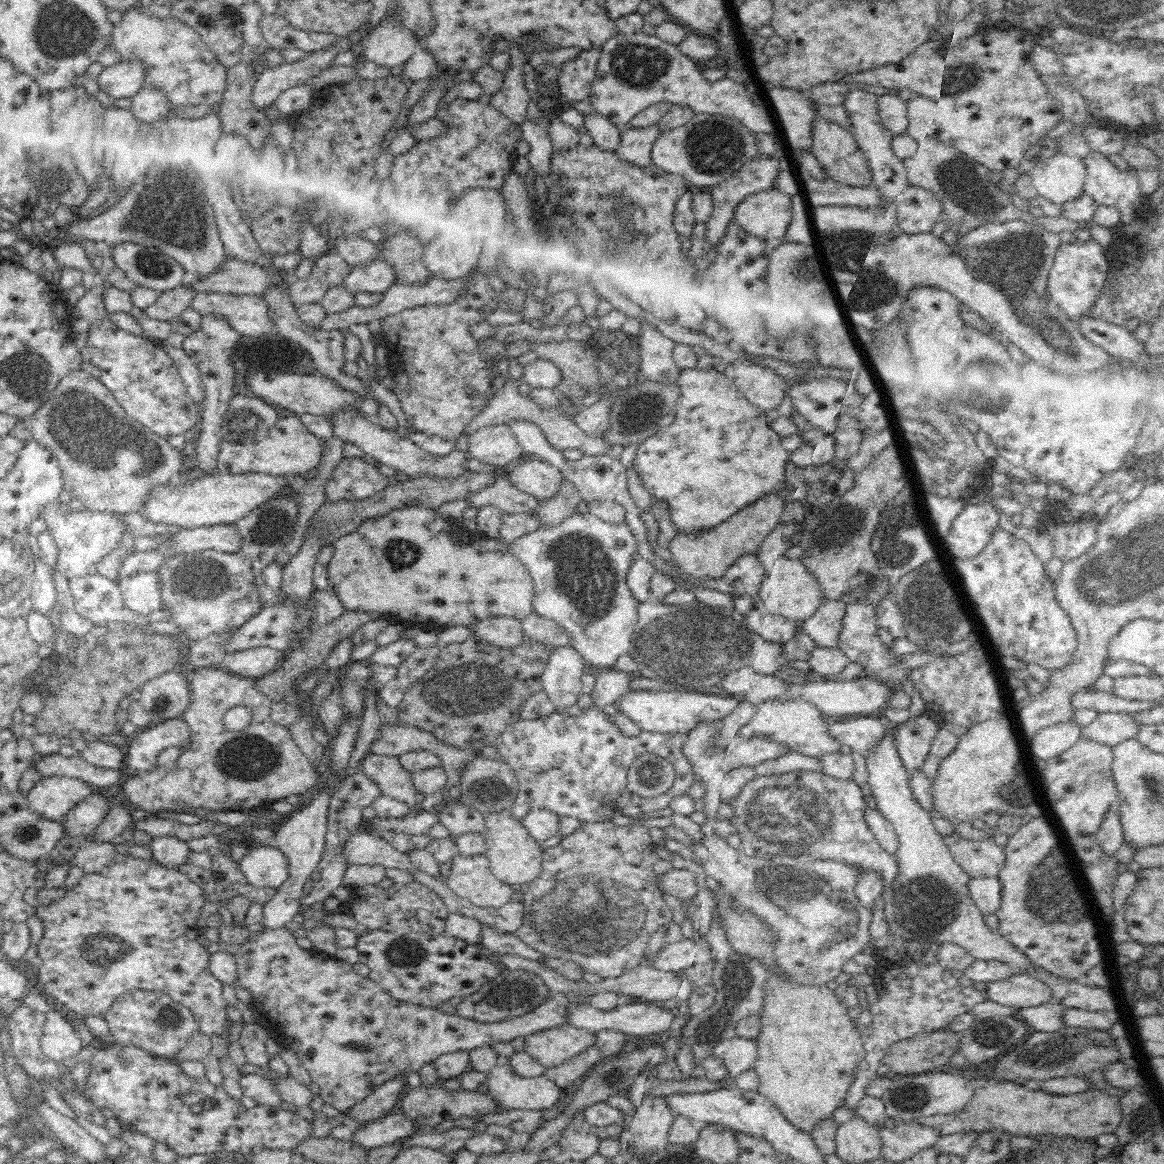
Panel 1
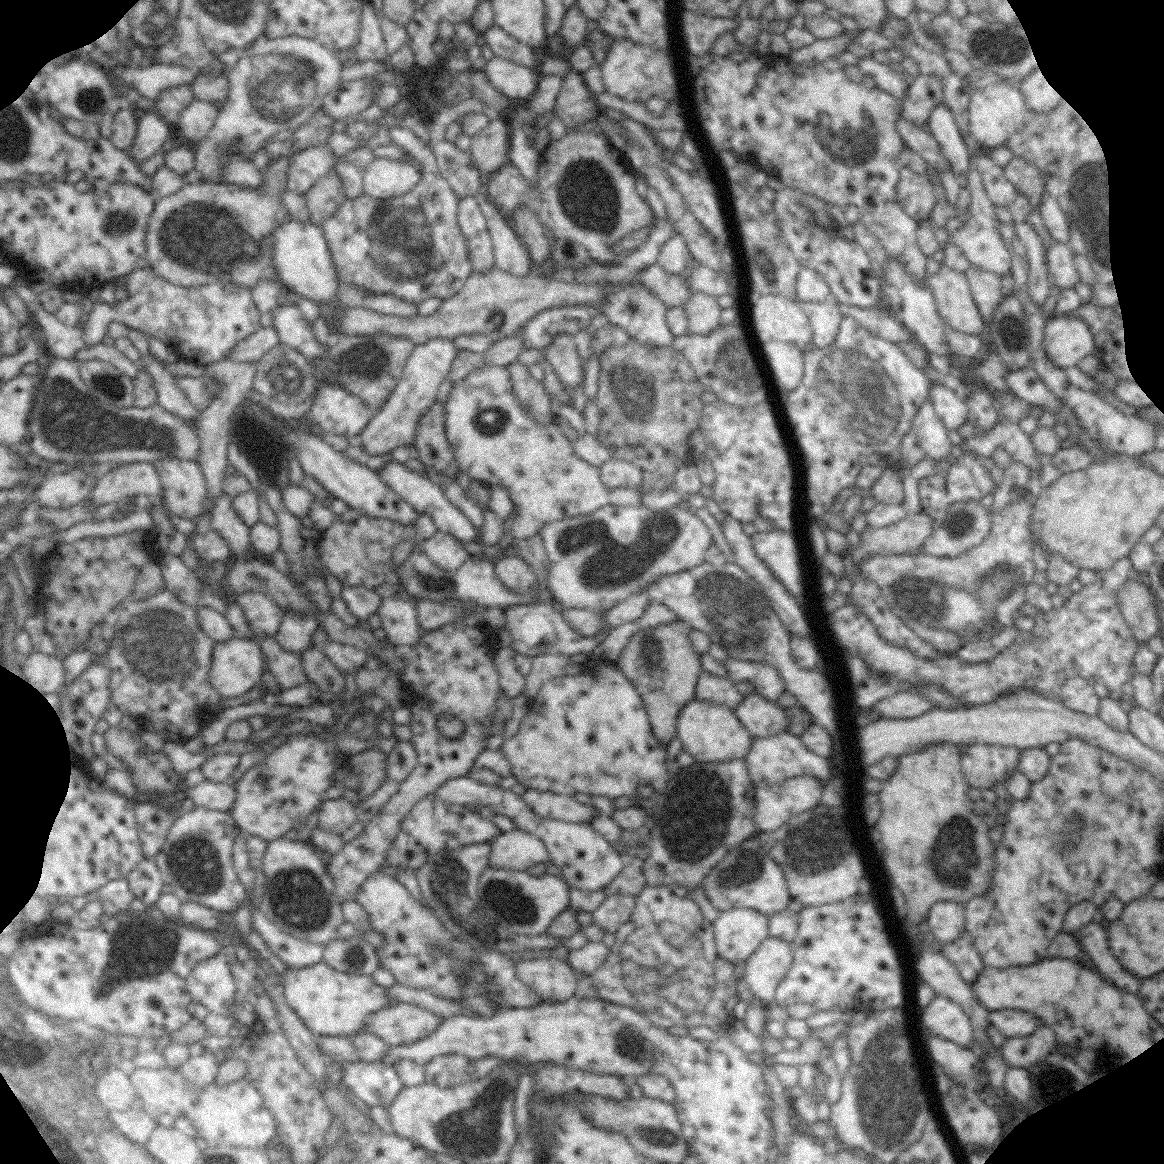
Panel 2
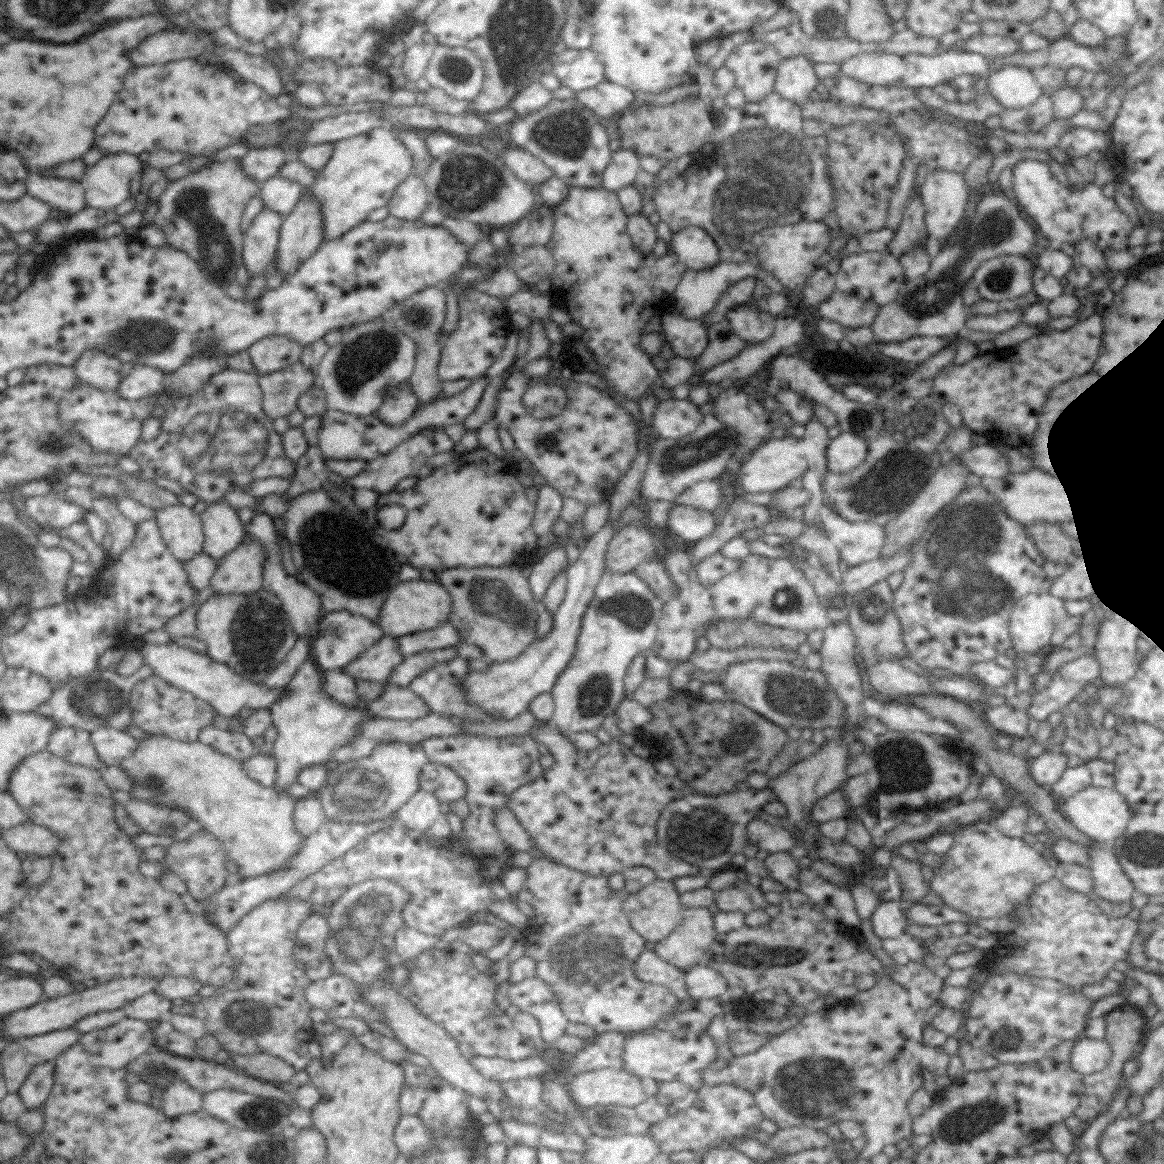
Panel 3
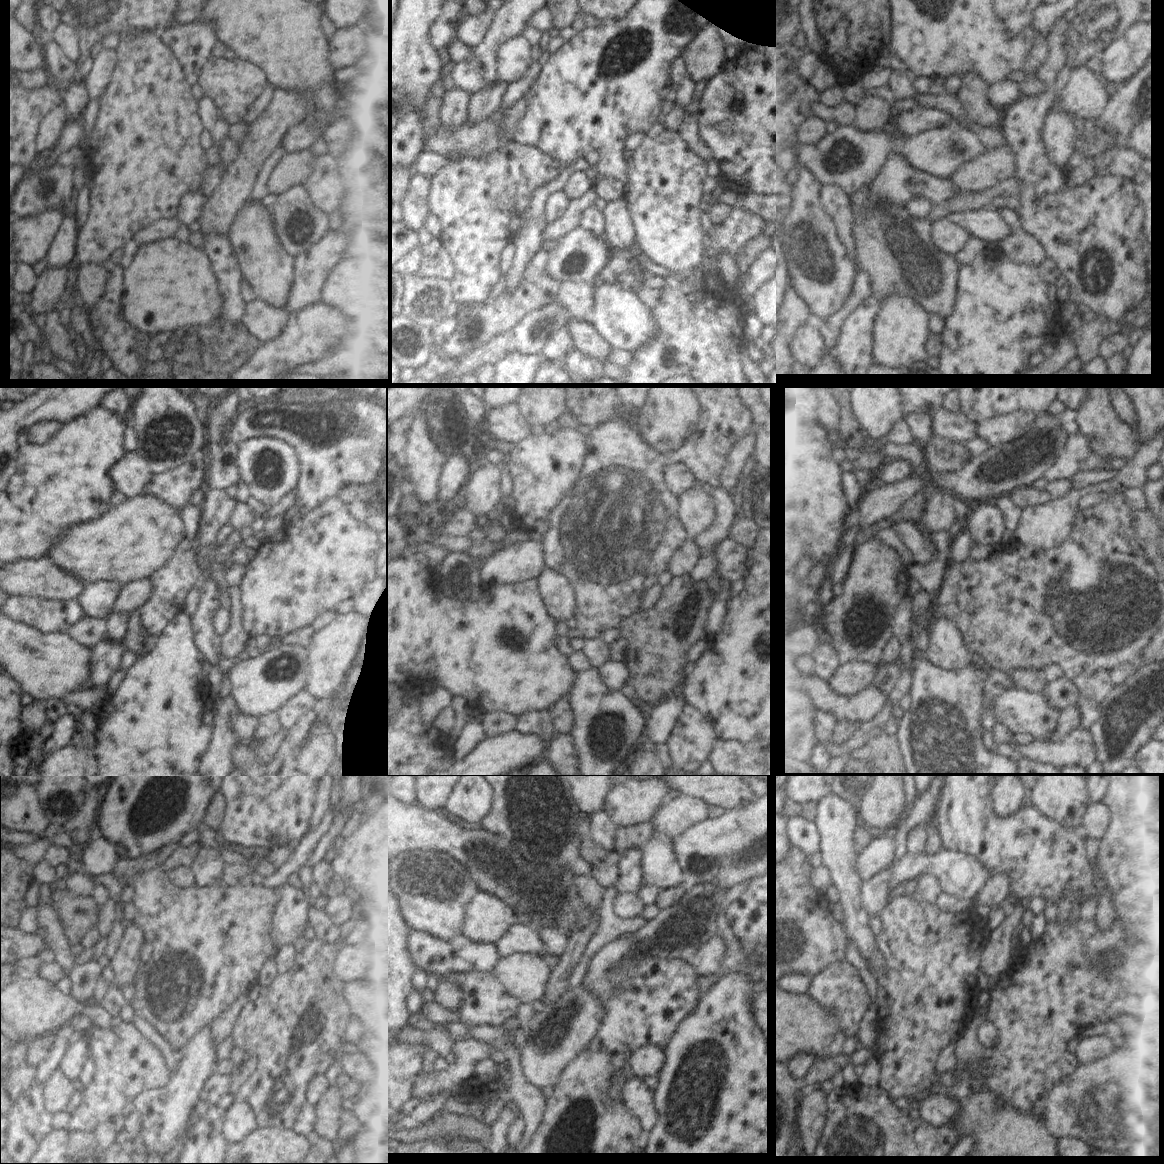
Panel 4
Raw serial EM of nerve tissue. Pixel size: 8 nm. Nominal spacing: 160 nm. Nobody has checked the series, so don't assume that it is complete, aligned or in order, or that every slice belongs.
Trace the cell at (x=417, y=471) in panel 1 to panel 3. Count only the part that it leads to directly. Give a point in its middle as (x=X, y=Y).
(x=692, y=524)

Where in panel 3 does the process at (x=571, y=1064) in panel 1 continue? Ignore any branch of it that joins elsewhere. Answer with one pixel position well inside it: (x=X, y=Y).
(x=605, y=1120)

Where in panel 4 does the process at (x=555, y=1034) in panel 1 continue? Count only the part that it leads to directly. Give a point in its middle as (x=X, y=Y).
(x=884, y=802)

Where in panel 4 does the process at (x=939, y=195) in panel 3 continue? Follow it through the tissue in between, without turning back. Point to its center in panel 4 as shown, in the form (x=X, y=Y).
(x=626, y=322)

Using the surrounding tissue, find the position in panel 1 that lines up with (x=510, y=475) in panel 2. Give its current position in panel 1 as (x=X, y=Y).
(x=448, y=550)

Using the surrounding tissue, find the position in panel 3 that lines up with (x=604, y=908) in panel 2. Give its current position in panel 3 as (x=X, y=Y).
(x=306, y=424)

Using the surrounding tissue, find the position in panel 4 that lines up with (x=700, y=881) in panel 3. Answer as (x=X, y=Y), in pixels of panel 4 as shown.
(x=343, y=1158)

